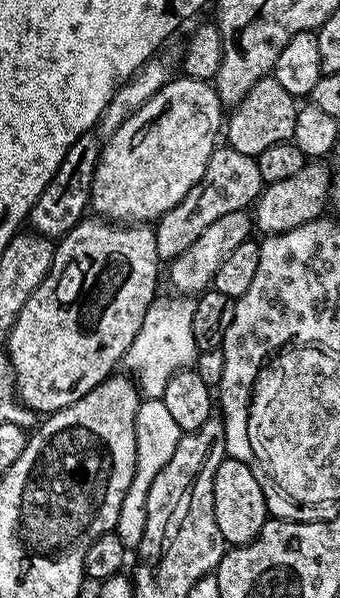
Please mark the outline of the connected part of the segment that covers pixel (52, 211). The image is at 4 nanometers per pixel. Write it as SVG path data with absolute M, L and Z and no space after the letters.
M94 131L81 134L81 138L77 138L77 142L69 146L61 166L57 166L55 176L47 183L47 188L41 190L37 202L33 202L29 224L40 236L62 238L88 215L91 202L91 179L95 167L99 165L101 151L101 140L98 140L95 135Z

